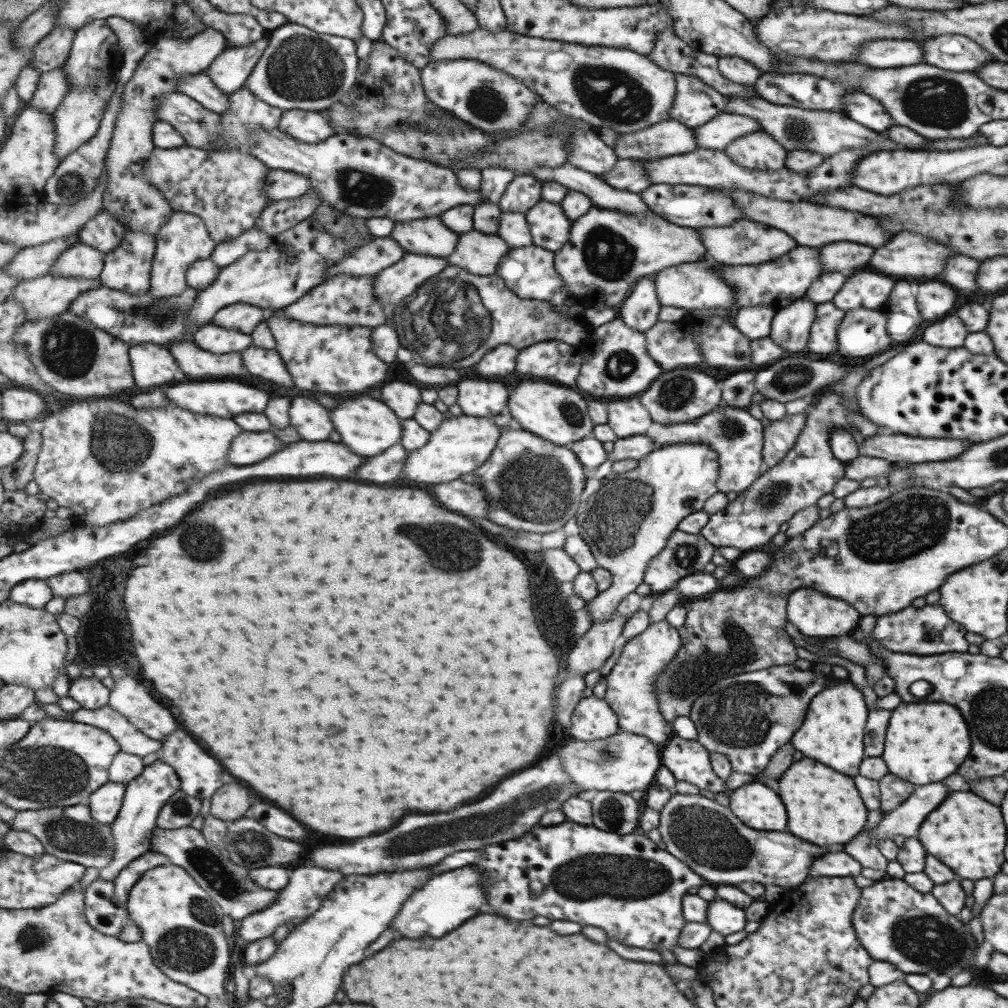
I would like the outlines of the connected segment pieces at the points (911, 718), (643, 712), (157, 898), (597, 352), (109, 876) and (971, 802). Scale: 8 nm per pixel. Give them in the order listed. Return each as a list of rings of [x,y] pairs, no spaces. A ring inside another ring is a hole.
[[[899,704],[891,710],[881,760],[893,776],[911,784],[931,784],[953,774],[969,754],[969,732],[959,712],[949,704]]]
[[[667,619],[652,622],[645,632],[623,645],[619,659],[611,672],[605,676],[607,690],[604,700],[617,713],[621,730],[649,737],[661,750],[673,734],[659,708],[660,698],[656,691],[656,678],[664,674],[666,668],[676,660],[682,646],[684,640],[677,627]]]
[[[168,863],[148,870],[133,887],[128,913],[143,932],[153,960],[177,983],[207,995],[227,1000],[225,985],[231,966],[231,950],[221,919],[221,906],[198,881],[181,866]]]
[[[614,318],[599,326],[583,347],[585,355],[577,386],[595,396],[637,396],[663,374],[659,362],[648,351],[648,336],[631,328],[623,319]]]
[[[158,758],[147,765],[136,779],[128,782],[124,803],[113,823],[113,834],[116,840],[116,855],[112,863],[99,872],[99,879],[114,882],[122,868],[131,864],[136,858],[143,856],[152,846],[152,838],[158,824],[156,821],[164,806],[173,798],[176,792],[182,790],[181,779],[176,768],[167,761]]]
[[[951,792],[919,825],[915,837],[927,854],[941,860],[961,878],[991,878],[1003,864],[1005,826],[1001,822],[1001,812],[997,806],[971,792]]]

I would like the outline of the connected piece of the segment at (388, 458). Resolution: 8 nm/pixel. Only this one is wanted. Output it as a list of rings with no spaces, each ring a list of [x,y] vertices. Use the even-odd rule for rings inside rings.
[[[401,443],[397,444],[397,448],[391,448],[389,452],[385,452],[385,456],[373,456],[367,458],[369,464],[365,464],[365,468],[361,468],[361,476],[363,480],[369,482],[397,482],[403,478],[403,468],[405,462],[408,462],[409,452]]]

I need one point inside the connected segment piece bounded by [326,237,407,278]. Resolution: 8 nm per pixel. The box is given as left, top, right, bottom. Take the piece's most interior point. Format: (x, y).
(369, 260)

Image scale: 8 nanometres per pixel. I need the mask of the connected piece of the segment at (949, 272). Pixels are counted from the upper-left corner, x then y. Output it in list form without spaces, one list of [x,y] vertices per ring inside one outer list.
[[[951,256],[949,264],[939,274],[939,280],[961,288],[961,290],[975,290],[975,274],[979,268],[979,260],[969,256]]]

